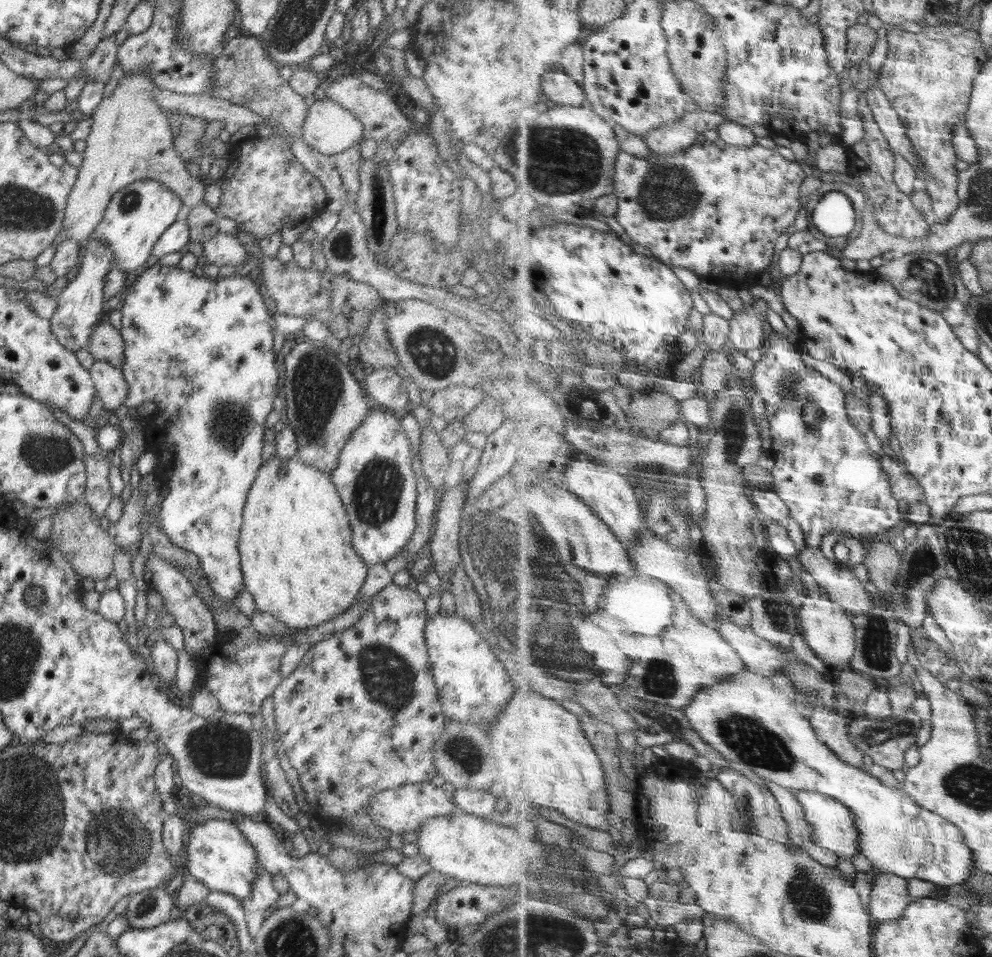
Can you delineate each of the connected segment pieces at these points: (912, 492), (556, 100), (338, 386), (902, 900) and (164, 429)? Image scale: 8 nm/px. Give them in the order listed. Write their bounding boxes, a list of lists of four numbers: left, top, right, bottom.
[[880,452,927,505],[544,67,587,107],[284,338,373,474],[870,873,916,921],[120,265,278,602]]

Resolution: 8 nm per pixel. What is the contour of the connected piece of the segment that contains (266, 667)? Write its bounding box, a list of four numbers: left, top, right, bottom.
[191,627,290,715]

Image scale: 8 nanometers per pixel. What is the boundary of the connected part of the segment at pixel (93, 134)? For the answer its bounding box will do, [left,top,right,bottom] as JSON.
[62,74,206,244]

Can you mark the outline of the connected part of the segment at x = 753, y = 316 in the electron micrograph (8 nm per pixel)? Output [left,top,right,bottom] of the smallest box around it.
[731,300,769,351]

